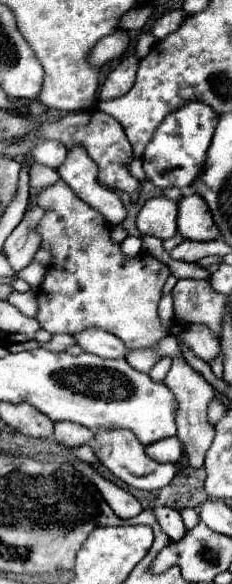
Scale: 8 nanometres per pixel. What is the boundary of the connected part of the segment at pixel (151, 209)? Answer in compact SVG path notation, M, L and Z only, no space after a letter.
M154 197L148 199L138 213L136 225L142 235L152 235L160 239L170 239L178 233L176 225L178 217L178 205L166 197Z

